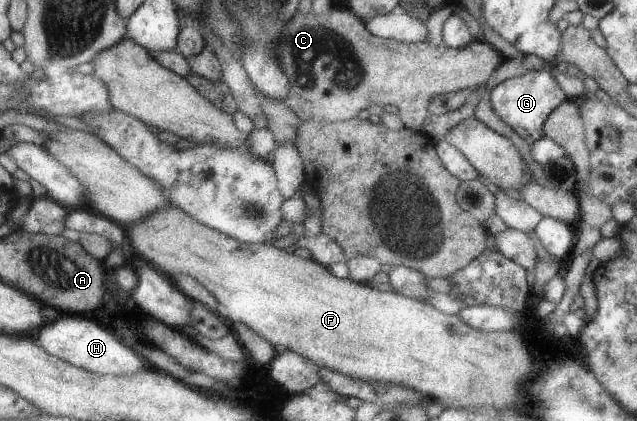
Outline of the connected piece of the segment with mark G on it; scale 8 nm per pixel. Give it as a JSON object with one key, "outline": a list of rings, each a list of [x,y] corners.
{"outline":[[[549,68],[513,77],[507,82],[496,85],[491,89],[489,95],[490,106],[495,114],[502,122],[508,124],[528,146],[543,137],[542,130],[546,117],[562,101],[566,100],[568,98],[552,77]]]}

